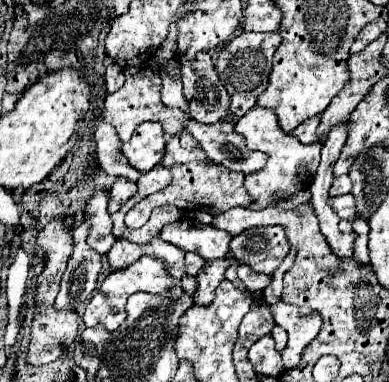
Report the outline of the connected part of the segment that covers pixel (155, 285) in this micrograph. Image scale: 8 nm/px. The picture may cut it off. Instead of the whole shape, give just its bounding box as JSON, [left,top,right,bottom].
[84,257,182,331]

